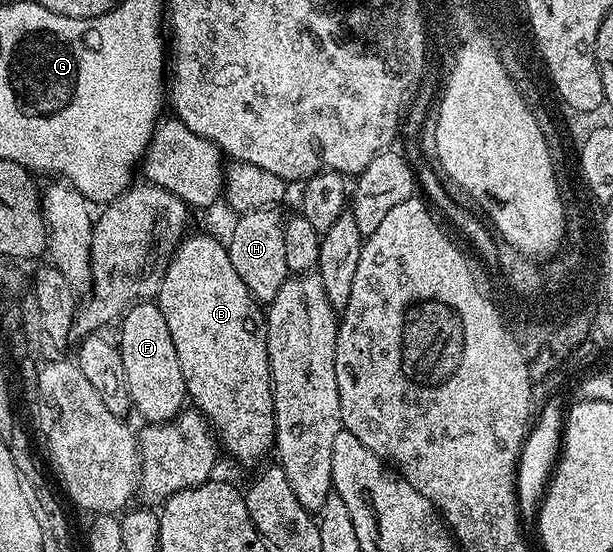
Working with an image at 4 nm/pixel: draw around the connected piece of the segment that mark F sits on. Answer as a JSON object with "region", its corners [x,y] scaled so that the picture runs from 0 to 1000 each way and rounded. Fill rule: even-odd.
{"region":[[[254,547],[222,551],[212,558],[194,582],[197,616],[194,629],[201,641],[201,665],[207,678],[207,699],[214,707],[214,721],[222,752],[230,752],[232,763],[246,768],[266,768],[284,761],[303,737],[305,712],[299,692],[299,670],[292,670],[292,647],[285,641],[285,620],[279,620],[279,598],[272,598],[272,583]]]}

